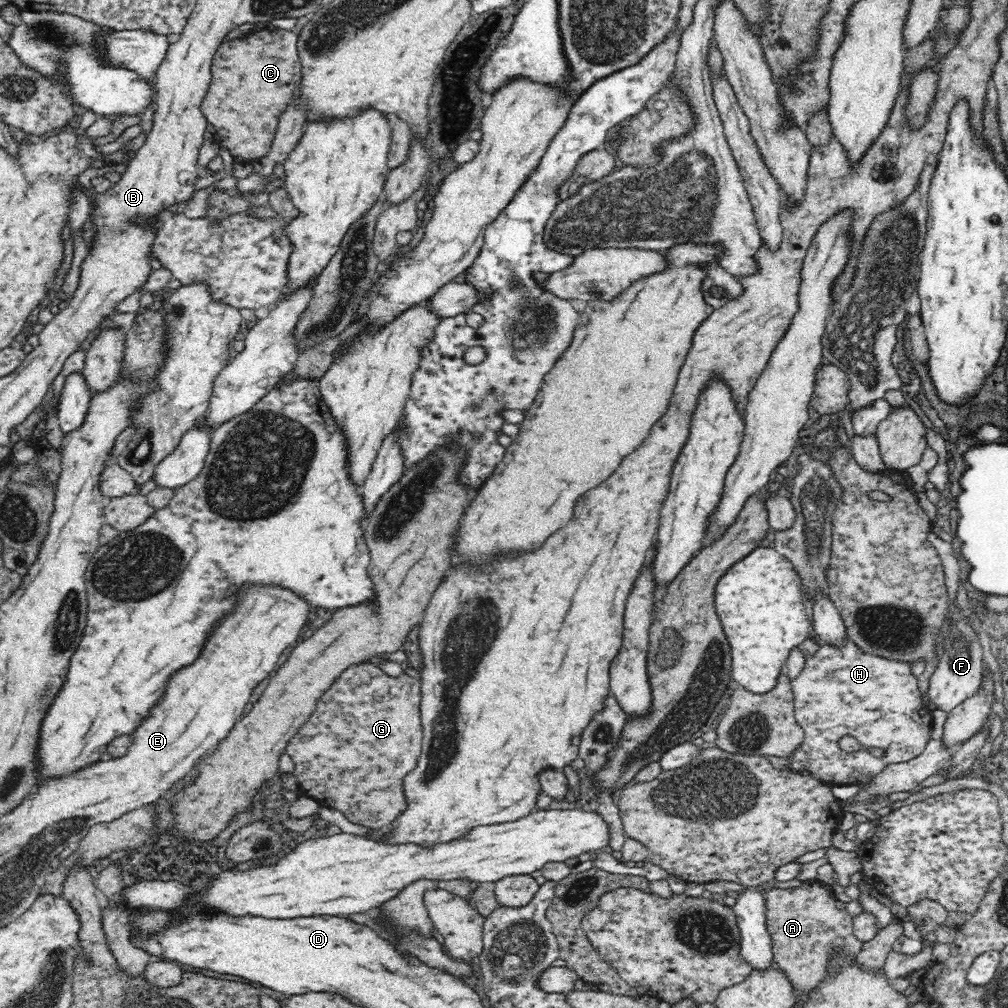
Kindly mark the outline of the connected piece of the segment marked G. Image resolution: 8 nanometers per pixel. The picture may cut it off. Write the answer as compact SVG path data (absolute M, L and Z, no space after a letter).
M359 663L342 670L330 688L322 692L314 712L290 738L285 749L295 765L293 774L303 795L316 799L321 807L340 811L352 824L366 828L379 829L397 820L407 804L402 792L402 780L410 770L417 768L420 759L423 741L421 694L418 679L406 674L390 676L376 664Z

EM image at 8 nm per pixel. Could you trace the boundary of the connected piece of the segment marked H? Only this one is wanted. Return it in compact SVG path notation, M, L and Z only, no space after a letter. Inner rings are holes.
M848 636L840 644L826 643L814 649L812 656L806 655L804 670L791 680L791 689L795 704L795 719L805 732L798 748L792 755L784 758L789 763L789 771L796 774L810 775L831 786L865 786L879 776L888 764L899 764L918 757L931 739L932 711L924 705L918 691L918 679L912 673L910 662L864 652ZM844 736L854 737L862 745L862 749L851 753L844 752L839 746L840 739ZM870 748L882 748L886 753L884 758L871 756L868 753Z

